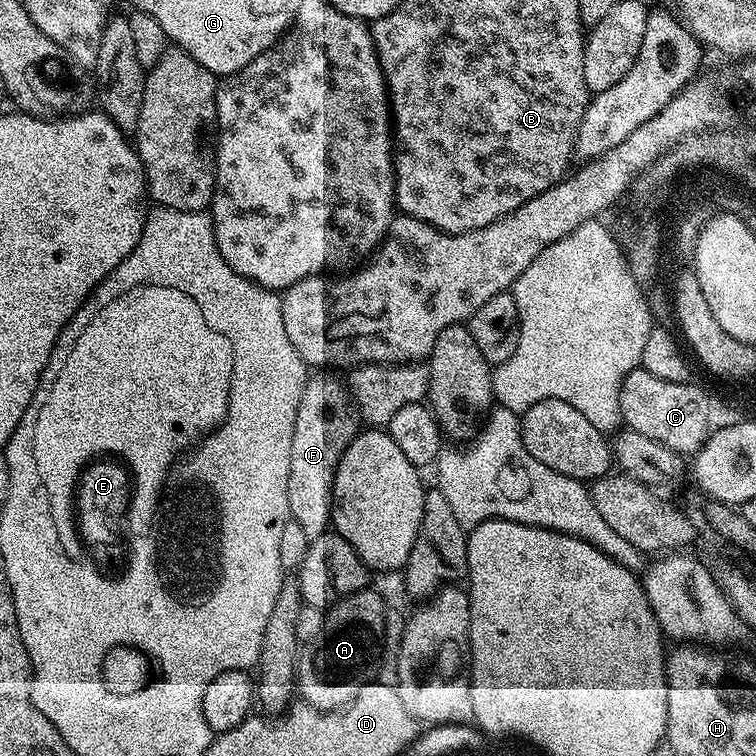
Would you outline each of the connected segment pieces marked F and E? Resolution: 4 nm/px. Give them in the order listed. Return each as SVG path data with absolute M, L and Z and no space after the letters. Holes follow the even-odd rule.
M316 370L309 375L298 402L298 414L294 418L294 438L290 438L290 478L286 482L286 498L290 519L298 522L306 530L308 541L317 540L321 534L329 531L332 519L332 487L342 454L358 431L358 415L345 381L339 380L332 370Z
M92 452L90 464L80 464L78 467L80 480L74 482L70 492L78 504L72 510L68 510L68 522L74 538L110 542L116 536L116 526L124 506L133 503L133 494L137 488L137 483L133 480L134 475L135 467L123 453L108 452L108 456L98 462L96 452ZM80 510L82 510L82 522L80 522Z

